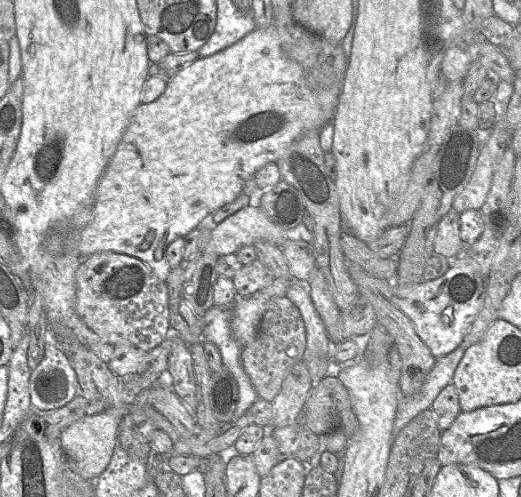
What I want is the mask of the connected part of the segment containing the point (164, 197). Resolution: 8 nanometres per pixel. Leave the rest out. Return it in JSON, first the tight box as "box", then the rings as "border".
{"box":[73,25,338,281],"border":[[[274,25],[256,28],[232,46],[211,56],[199,57],[168,80],[164,93],[158,99],[148,104],[141,103],[133,113],[117,150],[98,183],[90,220],[73,238],[78,254],[81,257],[104,251],[127,254],[142,260],[160,280],[166,281],[171,270],[166,259],[167,246],[176,238],[184,237],[194,228],[205,224],[212,213],[233,201],[242,193],[243,185],[249,178],[268,162],[277,162],[304,133],[333,123],[338,100],[337,90],[313,91],[302,67],[284,52]]]}

